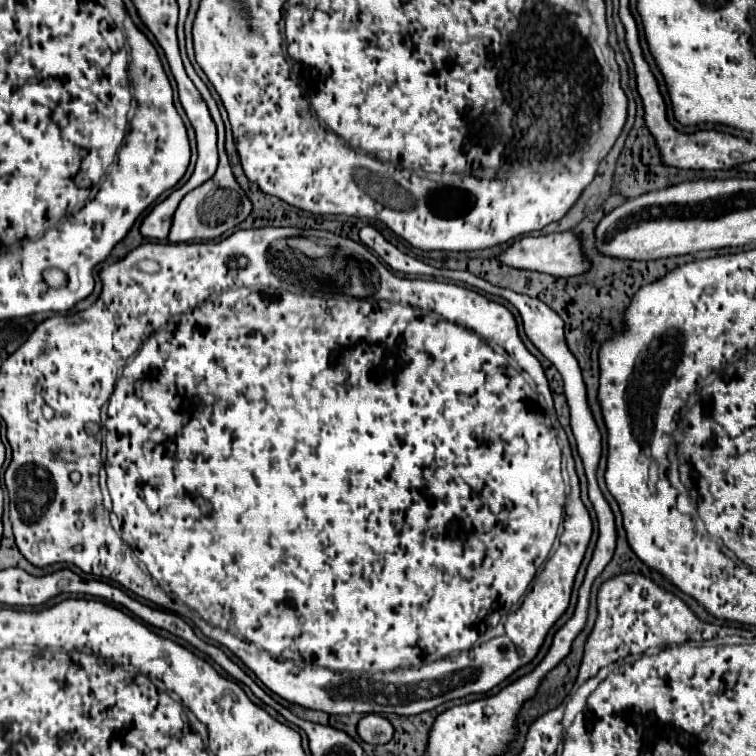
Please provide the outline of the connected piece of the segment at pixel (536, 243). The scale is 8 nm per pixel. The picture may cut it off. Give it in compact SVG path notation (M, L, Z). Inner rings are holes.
M560 232L560 234L546 234L546 236L524 236L522 240L516 240L512 246L508 246L498 260L510 268L520 268L520 270L534 270L534 272L544 272L550 276L578 276L586 272L590 266L588 260L582 256L580 242L572 232Z

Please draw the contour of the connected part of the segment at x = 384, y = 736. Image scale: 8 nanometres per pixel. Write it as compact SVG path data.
M366 714L358 722L356 732L368 744L386 744L386 742L390 742L390 738L394 734L394 728L386 718L382 718L378 714Z

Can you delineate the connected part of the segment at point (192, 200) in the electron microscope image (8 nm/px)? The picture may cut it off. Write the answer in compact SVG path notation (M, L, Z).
M222 132L218 138L218 154L220 154L220 164L218 164L216 174L208 182L204 182L202 186L188 192L182 198L180 206L176 208L172 228L168 234L168 242L178 244L178 242L190 242L190 240L214 240L214 238L222 236L224 232L232 230L236 224L240 224L250 214L252 204L230 170L226 150L224 150L224 134Z

